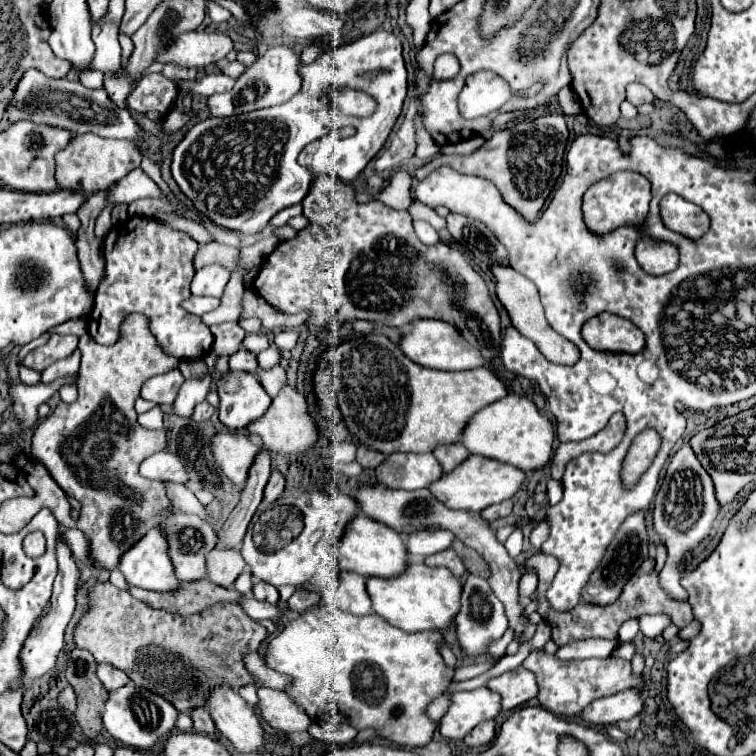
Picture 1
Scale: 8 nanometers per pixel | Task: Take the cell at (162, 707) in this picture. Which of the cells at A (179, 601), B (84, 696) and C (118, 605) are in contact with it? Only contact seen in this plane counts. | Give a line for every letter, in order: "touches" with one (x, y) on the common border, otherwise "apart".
A: apart
B: touches (101, 712)
C: touches (157, 694)

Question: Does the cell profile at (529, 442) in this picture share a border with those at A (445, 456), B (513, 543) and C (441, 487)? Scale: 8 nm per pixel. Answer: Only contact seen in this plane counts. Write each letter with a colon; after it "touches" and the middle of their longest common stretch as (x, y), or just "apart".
A: touches (465, 447)
B: apart
C: touches (500, 461)

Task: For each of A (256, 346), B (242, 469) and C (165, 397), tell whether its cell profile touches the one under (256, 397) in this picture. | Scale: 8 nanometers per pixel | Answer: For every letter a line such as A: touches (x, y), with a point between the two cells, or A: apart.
A: apart
B: touches (233, 430)
C: apart

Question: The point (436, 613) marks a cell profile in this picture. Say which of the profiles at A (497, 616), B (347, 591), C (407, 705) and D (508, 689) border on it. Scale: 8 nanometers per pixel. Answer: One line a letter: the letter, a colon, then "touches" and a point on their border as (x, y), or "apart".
A: touches (460, 605)
B: touches (369, 596)
C: touches (400, 628)
D: apart

